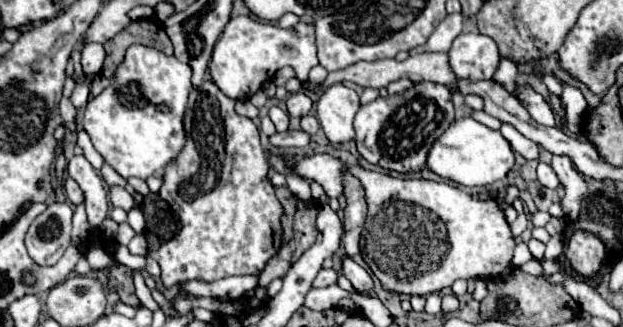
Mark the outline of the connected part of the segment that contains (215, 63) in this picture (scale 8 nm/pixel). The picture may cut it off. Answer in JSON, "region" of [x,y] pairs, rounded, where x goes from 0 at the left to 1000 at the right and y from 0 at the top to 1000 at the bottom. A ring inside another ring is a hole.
{"region":[[[379,49],[366,67],[343,141],[337,183],[337,226],[347,263],[369,300],[395,306],[421,269],[449,208],[469,202],[482,251],[494,251],[494,220],[510,202],[504,73],[478,67],[469,86],[449,86],[433,67],[414,67],[401,49]]]}

